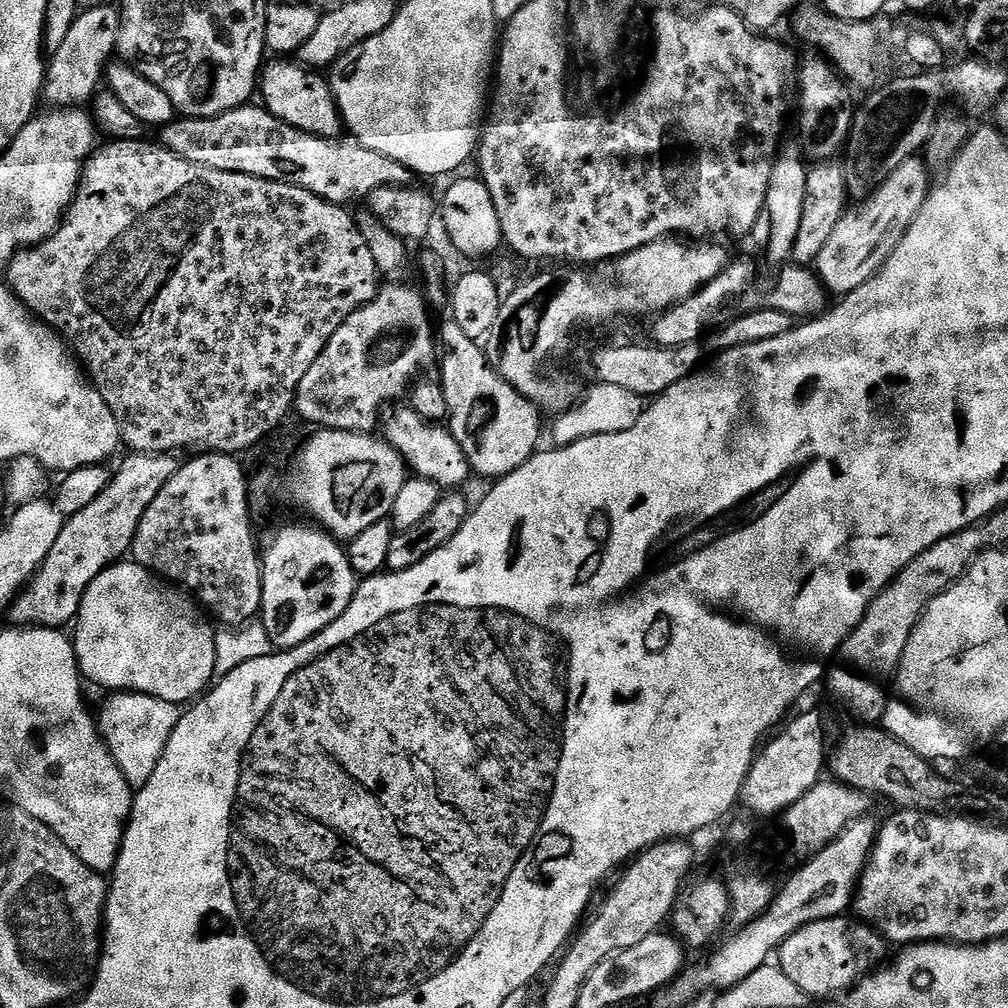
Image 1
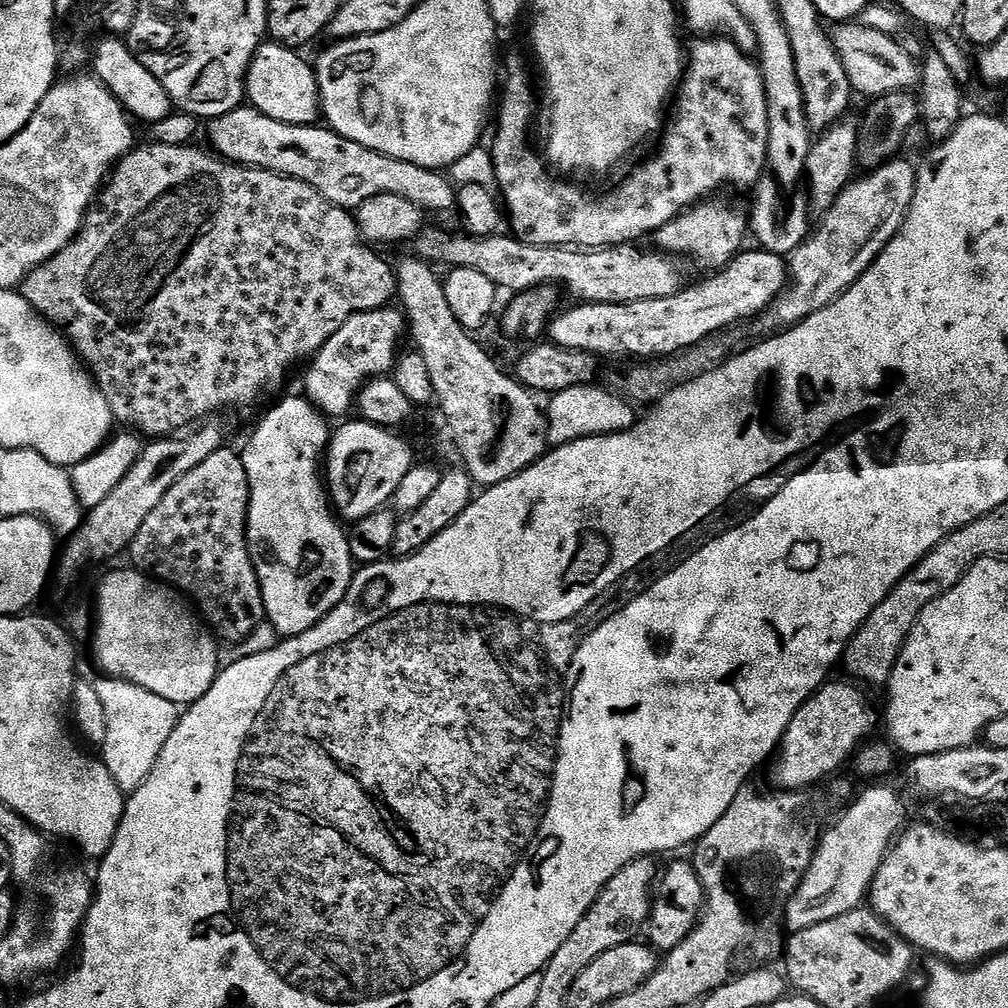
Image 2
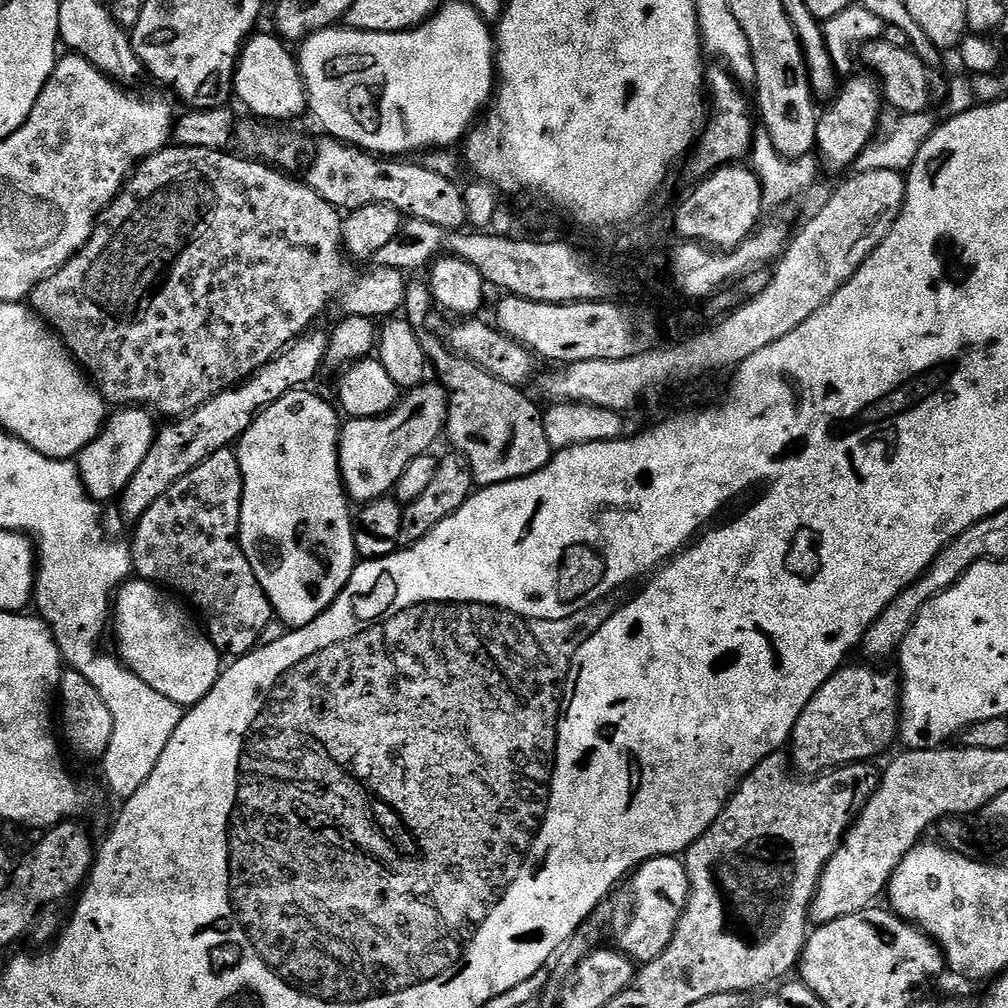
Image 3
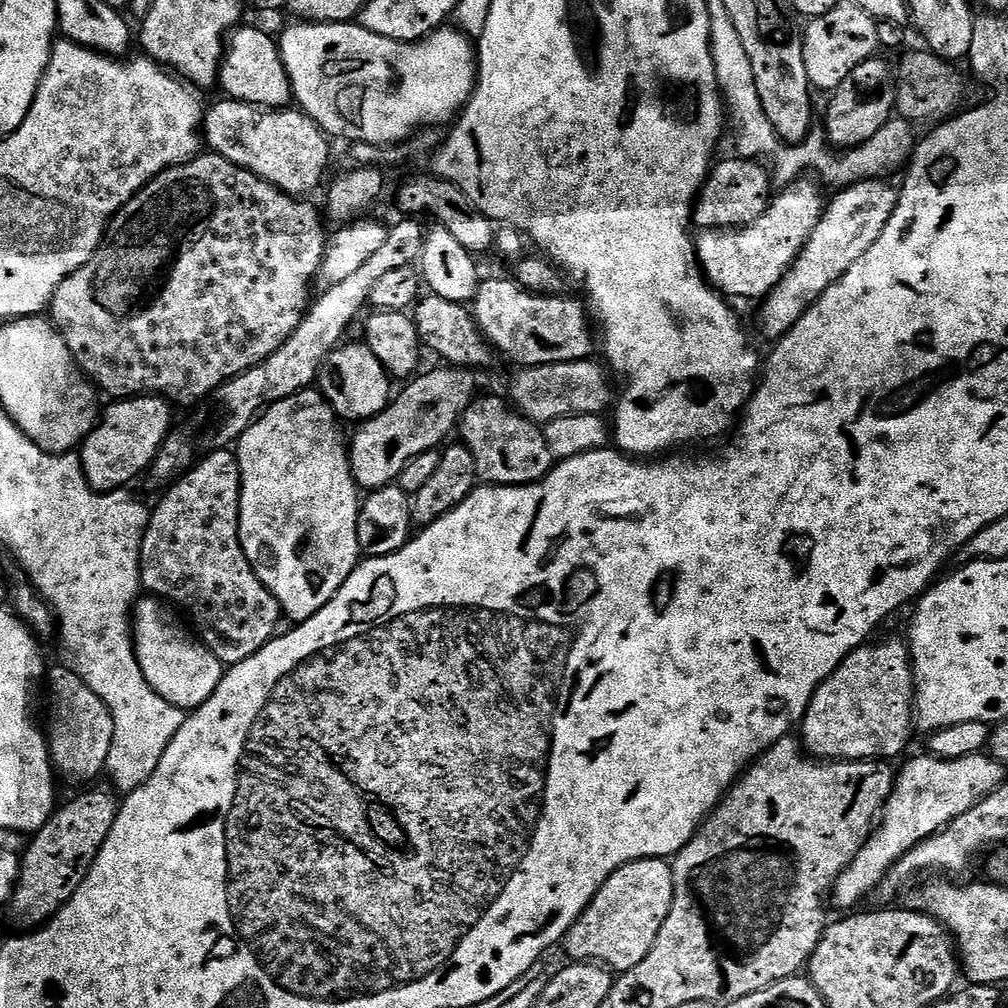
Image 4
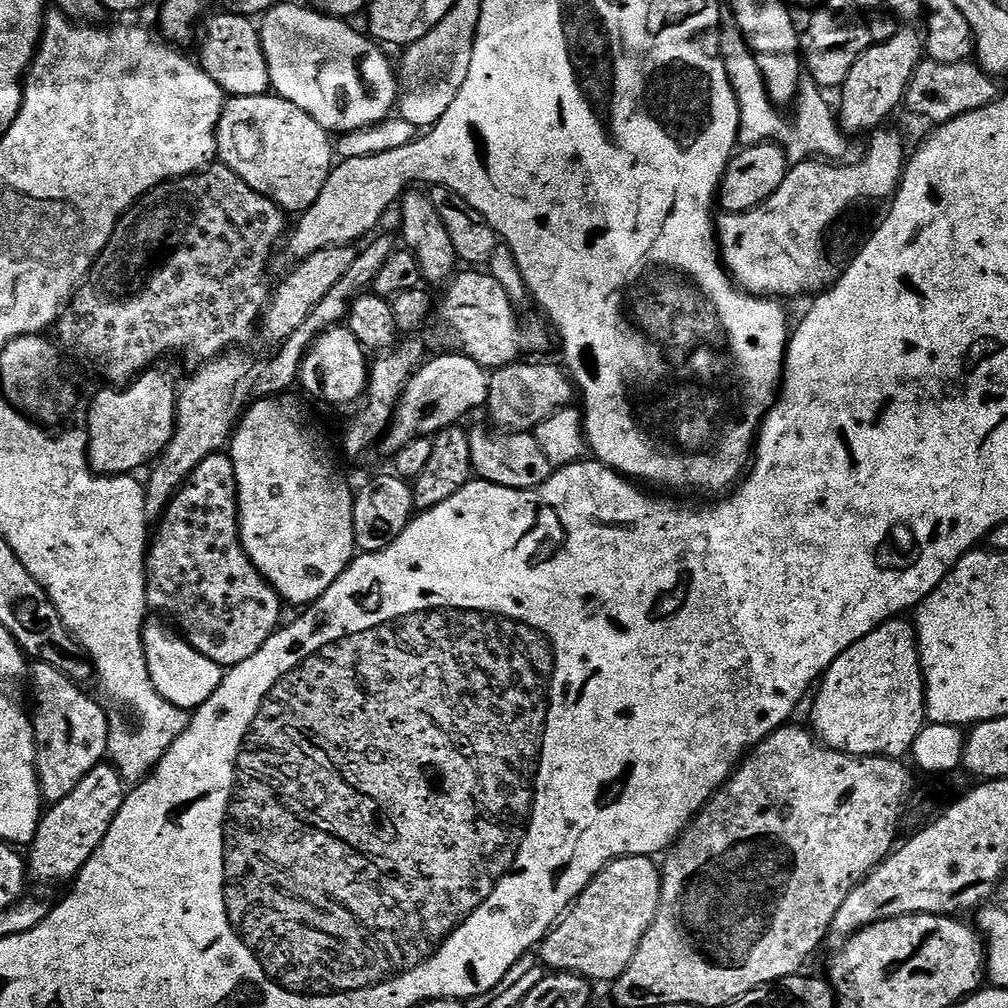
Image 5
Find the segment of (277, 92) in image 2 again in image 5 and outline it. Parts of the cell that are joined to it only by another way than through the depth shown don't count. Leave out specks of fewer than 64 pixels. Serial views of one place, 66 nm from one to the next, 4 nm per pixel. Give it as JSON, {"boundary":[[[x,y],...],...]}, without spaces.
{"boundary":[[[220,10],[217,16],[210,16],[202,24],[202,32],[204,28],[204,41],[200,44],[200,56],[198,55],[200,67],[204,69],[206,74],[210,74],[210,78],[214,78],[214,82],[218,82],[218,86],[223,88],[228,96],[265,95],[272,87],[272,78],[268,69],[264,47],[260,45],[259,27],[249,17],[238,16],[235,12],[227,10]]]}

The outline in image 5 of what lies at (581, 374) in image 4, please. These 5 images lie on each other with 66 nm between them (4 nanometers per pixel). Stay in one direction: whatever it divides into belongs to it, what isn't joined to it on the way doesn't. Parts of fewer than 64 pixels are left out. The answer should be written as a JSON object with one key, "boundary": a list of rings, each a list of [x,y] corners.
{"boundary":[[[517,362],[495,369],[486,380],[486,408],[497,429],[505,432],[532,432],[546,418],[573,403],[574,381],[559,363]]]}

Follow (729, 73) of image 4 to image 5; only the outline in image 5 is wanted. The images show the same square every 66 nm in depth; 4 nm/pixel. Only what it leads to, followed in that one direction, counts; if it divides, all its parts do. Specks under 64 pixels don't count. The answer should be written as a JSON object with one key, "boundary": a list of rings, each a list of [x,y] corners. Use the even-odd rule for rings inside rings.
{"boundary":[[[729,22],[723,25],[720,34],[720,51],[732,76],[732,84],[736,88],[736,97],[740,102],[740,138],[739,143],[745,148],[753,148],[759,144],[777,142],[789,149],[796,148],[795,159],[797,161],[809,158],[840,158],[847,150],[848,144],[845,133],[837,130],[838,120],[835,115],[824,112],[820,120],[812,120],[808,124],[808,132],[788,132],[784,120],[780,117],[781,109],[768,97],[768,87],[764,81],[762,70],[758,62],[752,56],[748,43],[735,23]],[[832,131],[836,133],[832,133]],[[789,144],[789,145],[788,145]],[[792,147],[792,148],[791,148]]]}

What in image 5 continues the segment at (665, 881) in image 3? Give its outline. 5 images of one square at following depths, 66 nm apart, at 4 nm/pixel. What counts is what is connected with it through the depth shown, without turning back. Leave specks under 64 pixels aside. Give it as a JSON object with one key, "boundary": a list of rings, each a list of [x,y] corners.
{"boundary":[[[619,856],[612,860],[544,937],[538,948],[544,968],[576,972],[592,982],[616,981],[630,966],[630,958],[634,958],[654,922],[660,905],[661,875],[657,861],[650,856]]]}

